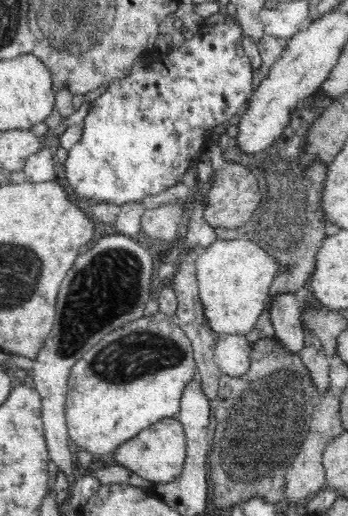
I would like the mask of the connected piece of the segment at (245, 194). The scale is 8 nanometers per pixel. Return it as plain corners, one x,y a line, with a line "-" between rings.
210,140
206,143
204,154
211,159
211,166
216,175
211,190
206,197
204,219
211,228
220,227
229,230
242,228
260,211
262,193
261,189
258,189
255,176
247,167
225,162
220,146

